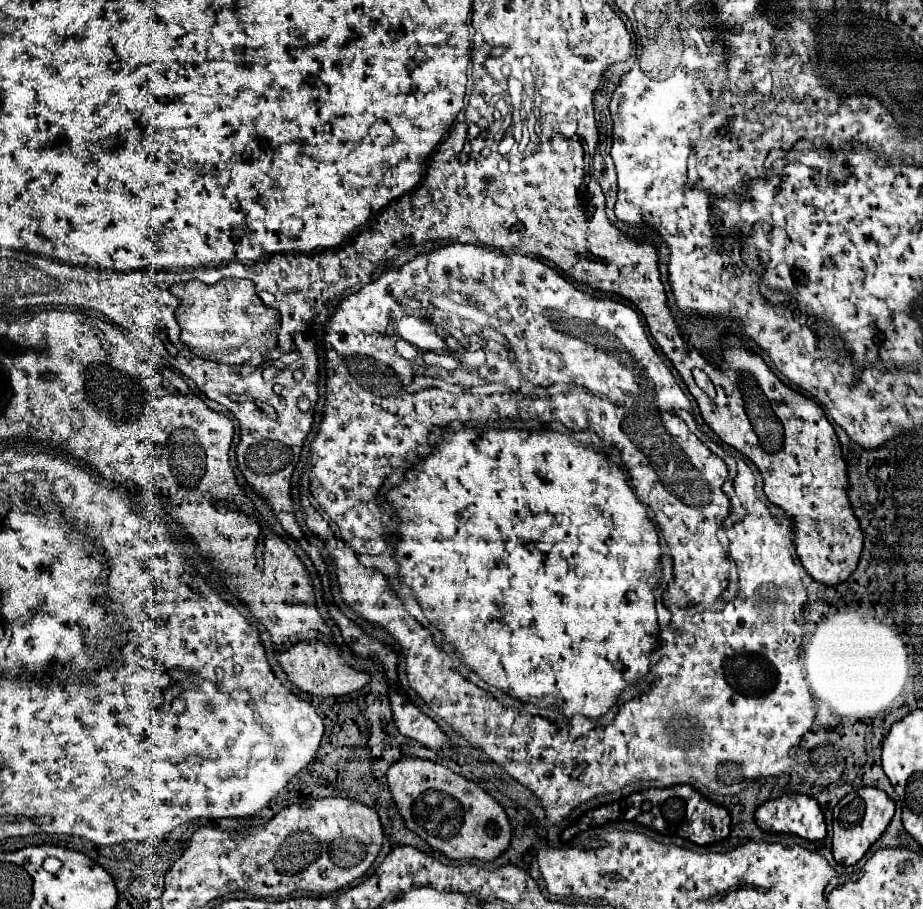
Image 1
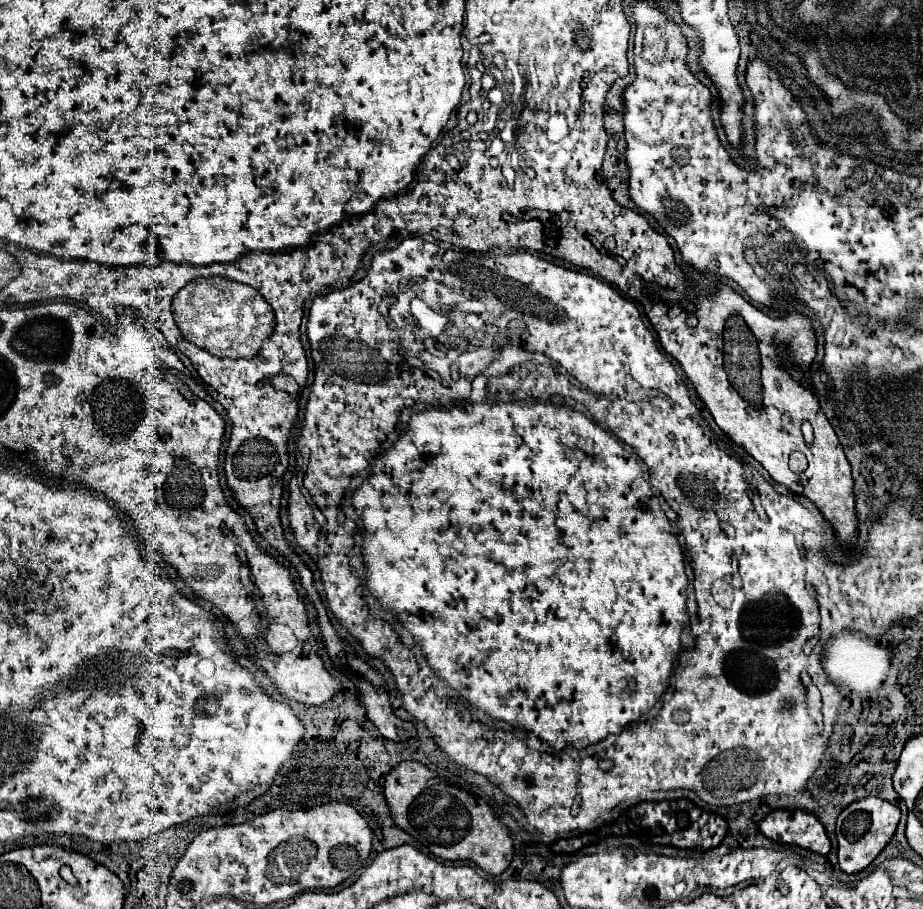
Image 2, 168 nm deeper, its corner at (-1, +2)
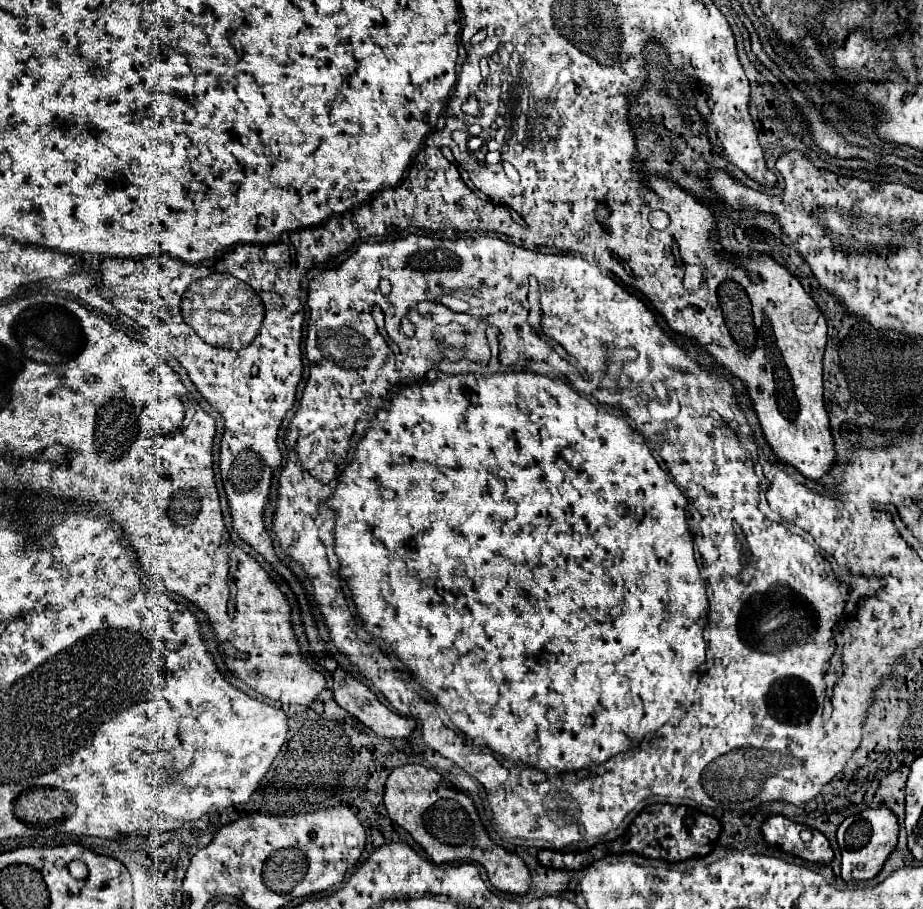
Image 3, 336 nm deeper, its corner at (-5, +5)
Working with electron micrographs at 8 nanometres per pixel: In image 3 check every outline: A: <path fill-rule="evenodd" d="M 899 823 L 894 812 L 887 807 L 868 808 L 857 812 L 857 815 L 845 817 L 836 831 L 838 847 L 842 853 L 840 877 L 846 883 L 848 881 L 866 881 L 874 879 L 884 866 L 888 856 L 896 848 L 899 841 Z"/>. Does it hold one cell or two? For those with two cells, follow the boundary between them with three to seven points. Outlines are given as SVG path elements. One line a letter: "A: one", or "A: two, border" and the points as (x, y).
A: one

